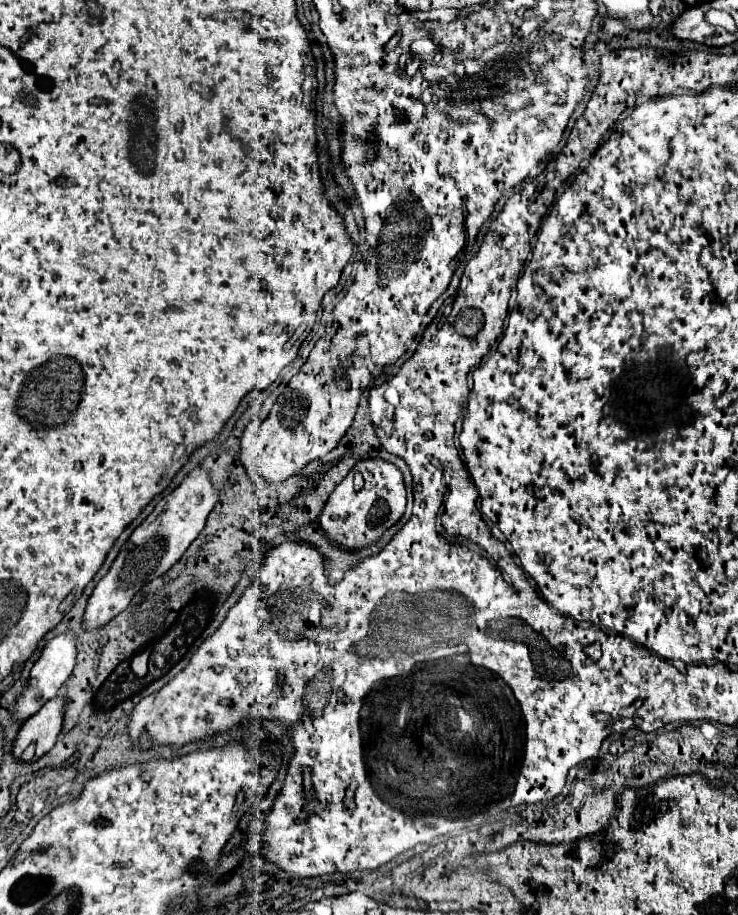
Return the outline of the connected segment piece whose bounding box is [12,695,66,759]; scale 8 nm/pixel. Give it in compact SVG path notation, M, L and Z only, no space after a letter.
M58 695L50 701L46 701L38 713L28 717L24 721L18 737L16 737L16 743L14 743L14 749L12 749L14 757L20 759L24 749L30 743L36 743L34 759L44 755L46 751L50 751L54 747L60 731L62 731L64 711L66 711L66 697Z

